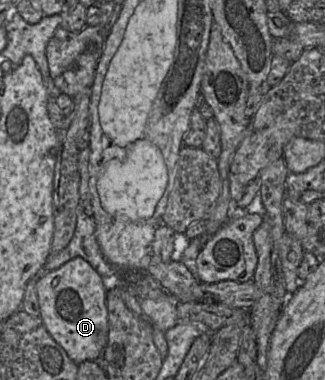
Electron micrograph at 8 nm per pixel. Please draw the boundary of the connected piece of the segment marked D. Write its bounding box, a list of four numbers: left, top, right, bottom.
[36,256,108,364]

